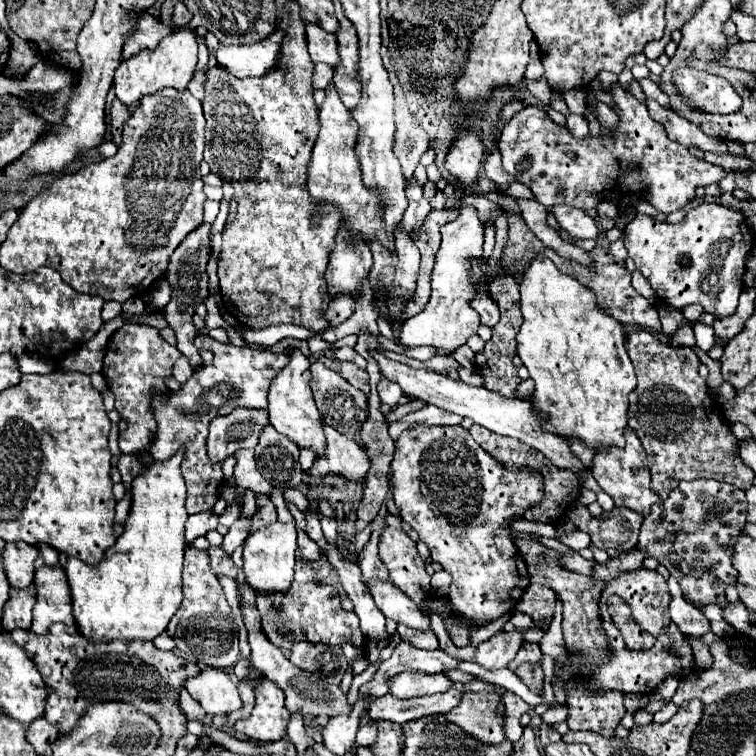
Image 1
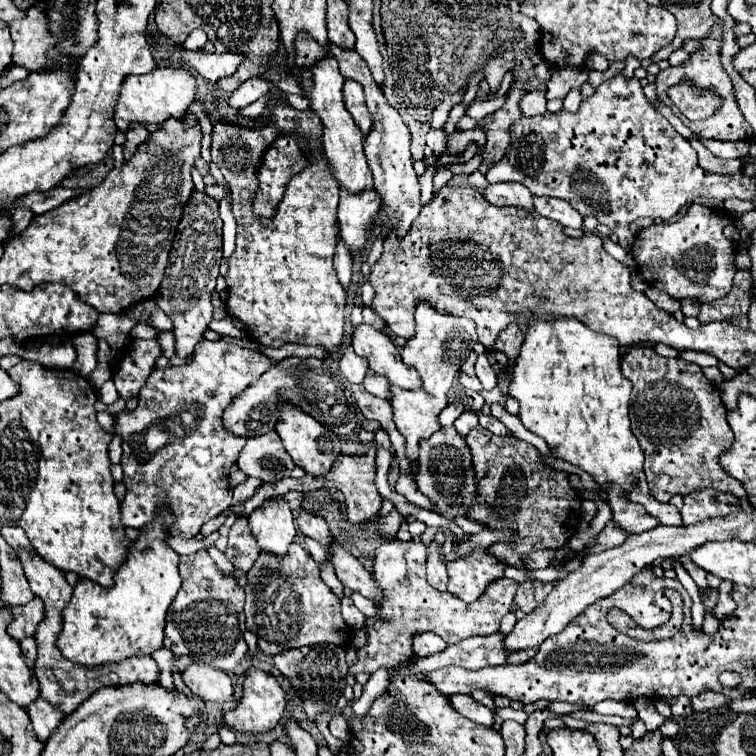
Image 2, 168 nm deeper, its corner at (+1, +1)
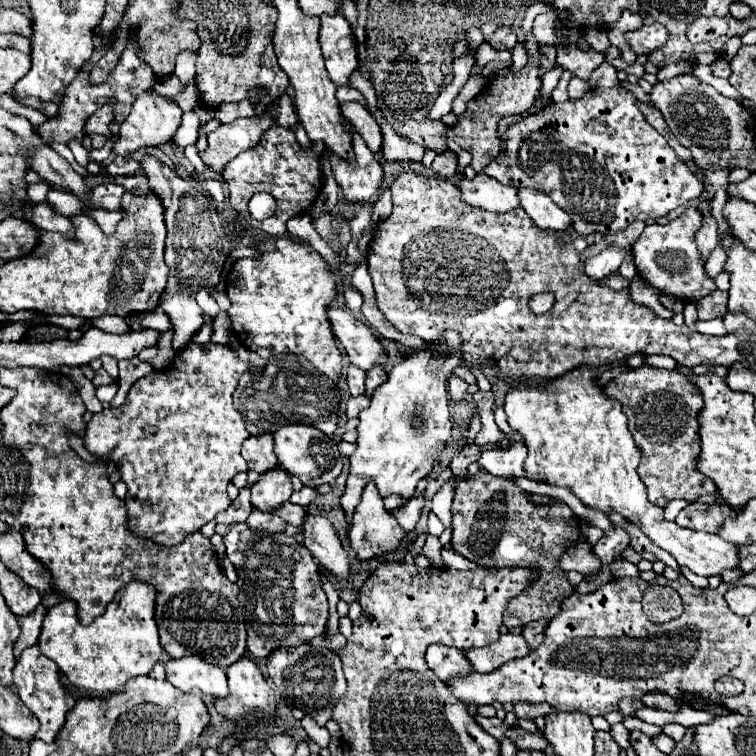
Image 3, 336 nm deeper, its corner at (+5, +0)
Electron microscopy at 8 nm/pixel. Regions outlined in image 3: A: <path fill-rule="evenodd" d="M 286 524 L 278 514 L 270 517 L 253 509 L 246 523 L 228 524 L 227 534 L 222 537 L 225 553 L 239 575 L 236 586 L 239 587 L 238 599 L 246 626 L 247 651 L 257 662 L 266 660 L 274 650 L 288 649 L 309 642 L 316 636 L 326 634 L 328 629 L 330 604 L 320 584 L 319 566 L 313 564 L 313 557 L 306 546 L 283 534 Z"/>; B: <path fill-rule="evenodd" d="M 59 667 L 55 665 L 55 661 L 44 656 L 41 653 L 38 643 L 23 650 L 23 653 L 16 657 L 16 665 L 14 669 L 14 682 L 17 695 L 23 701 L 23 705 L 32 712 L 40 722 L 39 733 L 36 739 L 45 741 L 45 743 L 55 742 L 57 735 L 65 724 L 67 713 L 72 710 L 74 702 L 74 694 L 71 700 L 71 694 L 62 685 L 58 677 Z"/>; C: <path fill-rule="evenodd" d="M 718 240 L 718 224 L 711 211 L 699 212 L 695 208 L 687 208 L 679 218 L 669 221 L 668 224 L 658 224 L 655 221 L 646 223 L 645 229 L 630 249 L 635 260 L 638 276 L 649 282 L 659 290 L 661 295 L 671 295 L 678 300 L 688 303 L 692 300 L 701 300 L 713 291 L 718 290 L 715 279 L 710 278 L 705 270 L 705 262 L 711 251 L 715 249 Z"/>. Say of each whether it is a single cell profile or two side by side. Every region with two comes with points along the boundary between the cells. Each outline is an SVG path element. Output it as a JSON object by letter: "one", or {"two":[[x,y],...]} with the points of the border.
{"A":{"two":[[246,522],[247,527],[251,530],[282,533]]},"B":"one","C":{"two":[[702,213],[701,227],[697,231],[695,239],[698,250],[705,259]]}}

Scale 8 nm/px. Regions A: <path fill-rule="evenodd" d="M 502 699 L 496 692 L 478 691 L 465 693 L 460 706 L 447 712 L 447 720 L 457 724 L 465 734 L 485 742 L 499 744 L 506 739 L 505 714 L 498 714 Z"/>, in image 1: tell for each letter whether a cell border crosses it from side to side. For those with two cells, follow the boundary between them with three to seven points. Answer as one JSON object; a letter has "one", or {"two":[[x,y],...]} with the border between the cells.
{"A":"one"}

